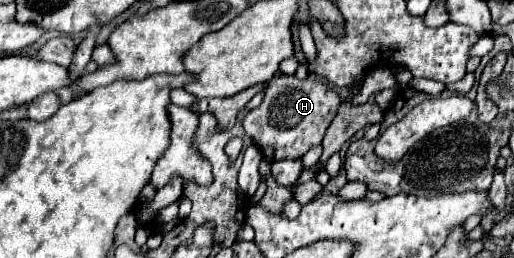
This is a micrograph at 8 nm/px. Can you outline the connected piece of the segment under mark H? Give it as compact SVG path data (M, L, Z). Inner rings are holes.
M273 76L267 82L265 98L259 108L251 110L243 118L245 134L253 140L253 144L261 150L263 160L269 164L273 160L287 160L287 158L301 158L309 148L321 144L327 126L331 124L333 116L341 98L329 86L321 84L319 80L305 78L299 80L293 76Z

